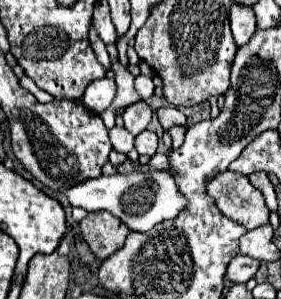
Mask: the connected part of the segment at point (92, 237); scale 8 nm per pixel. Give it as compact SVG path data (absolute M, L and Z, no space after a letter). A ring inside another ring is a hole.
M91 212L79 222L79 226L83 240L99 262L117 252L129 234L129 228L109 212Z

